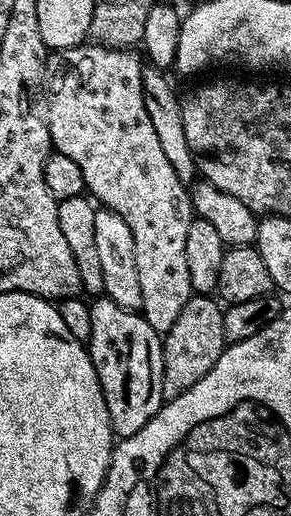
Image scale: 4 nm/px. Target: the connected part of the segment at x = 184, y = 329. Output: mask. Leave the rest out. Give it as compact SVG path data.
M192 295L189 299L189 303L185 303L185 307L181 307L181 315L177 315L177 319L173 323L173 327L169 327L169 331L162 334L164 402L177 399L177 395L181 395L185 391L189 391L189 387L193 387L193 383L198 383L200 379L205 379L205 375L209 375L209 371L213 367L213 363L217 363L217 359L221 359L223 350L228 344L225 339L223 311L224 306L220 304L214 296Z

